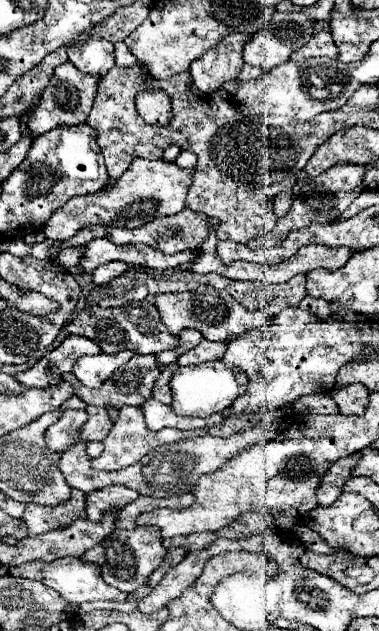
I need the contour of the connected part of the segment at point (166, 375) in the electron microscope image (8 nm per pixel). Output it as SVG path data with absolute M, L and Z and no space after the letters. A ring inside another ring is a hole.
M168 364L168 366L162 370L162 374L160 374L160 378L156 380L156 384L154 384L152 396L154 396L156 400L160 400L162 404L170 404L170 400L172 400L172 396L170 396L170 378L172 378L172 374L176 372L176 368L178 368L178 364Z

